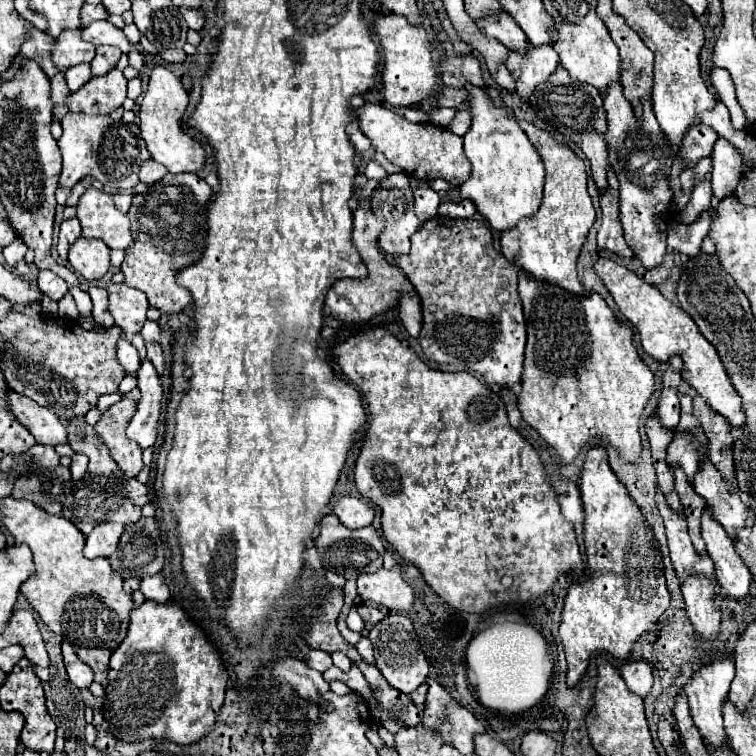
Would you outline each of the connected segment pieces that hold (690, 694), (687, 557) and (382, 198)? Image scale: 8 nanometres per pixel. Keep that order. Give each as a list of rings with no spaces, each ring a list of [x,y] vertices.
[[[723,656],[721,660],[715,660],[711,664],[705,664],[701,666],[699,670],[693,672],[693,676],[689,678],[689,682],[685,684],[685,694],[689,698],[689,706],[691,706],[691,716],[693,716],[693,722],[695,726],[699,728],[701,736],[713,744],[713,746],[721,746],[723,742],[727,742],[725,738],[725,730],[723,730],[723,716],[721,716],[721,710],[723,710],[723,700],[727,698],[729,694],[729,686],[731,686],[731,680],[735,676],[735,666],[733,666],[733,658],[731,656]]]
[[[657,486],[657,508],[661,512],[661,518],[665,522],[665,530],[667,530],[667,542],[669,542],[669,554],[671,554],[671,562],[675,566],[675,572],[679,576],[679,580],[683,580],[689,574],[705,574],[709,578],[715,578],[715,570],[713,570],[713,562],[709,558],[709,554],[697,554],[697,550],[693,548],[689,534],[687,534],[687,520],[683,514],[673,512],[667,502],[663,492]]]
[[[396,173],[382,180],[371,194],[371,210],[385,226],[385,234],[379,236],[379,248],[389,252],[391,256],[407,254],[409,238],[421,228],[421,220],[413,212],[413,192],[407,174]]]

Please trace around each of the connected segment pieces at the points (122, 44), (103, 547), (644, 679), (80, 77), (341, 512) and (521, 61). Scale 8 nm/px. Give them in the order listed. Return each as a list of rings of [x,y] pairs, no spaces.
[[[103,20],[103,22],[91,22],[91,26],[81,28],[81,34],[83,34],[83,38],[85,38],[87,42],[97,44],[97,46],[109,44],[109,46],[119,48],[123,54],[129,54],[129,50],[131,50],[131,44],[129,44],[129,40],[125,38],[123,30],[115,28],[115,26],[109,24],[107,20]]]
[[[103,522],[99,524],[89,536],[85,544],[85,556],[87,558],[99,558],[99,556],[111,556],[115,552],[115,546],[119,544],[119,538],[123,534],[125,526],[115,522]]]
[[[629,660],[621,666],[619,672],[631,692],[639,694],[641,698],[647,696],[647,692],[653,686],[653,674],[651,674],[651,666],[645,660]]]
[[[79,64],[79,66],[73,66],[65,72],[65,78],[67,78],[67,86],[71,92],[77,92],[89,78],[91,78],[91,66],[89,64]]]
[[[343,496],[333,506],[333,512],[341,520],[341,524],[345,524],[347,528],[365,528],[375,518],[373,504],[363,498],[353,498],[353,496]]]
[[[529,44],[525,54],[517,54],[517,52],[509,50],[505,66],[511,72],[511,76],[515,78],[515,92],[519,94],[519,98],[523,102],[527,102],[529,96],[533,94],[535,86],[539,82],[547,80],[551,76],[551,72],[555,72],[555,68],[559,66],[559,58],[551,44],[545,44],[545,46]]]

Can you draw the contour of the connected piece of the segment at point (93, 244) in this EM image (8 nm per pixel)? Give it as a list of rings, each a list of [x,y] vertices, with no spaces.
[[[79,238],[69,250],[69,264],[85,280],[99,280],[109,270],[109,248],[103,240]]]

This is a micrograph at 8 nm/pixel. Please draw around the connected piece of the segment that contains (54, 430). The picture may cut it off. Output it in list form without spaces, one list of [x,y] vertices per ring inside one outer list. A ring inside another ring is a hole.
[[[9,390],[9,394],[7,394],[7,406],[9,406],[11,414],[35,436],[35,440],[39,444],[57,446],[57,444],[67,442],[65,426],[45,406],[39,406],[31,398],[17,394],[13,390]]]

